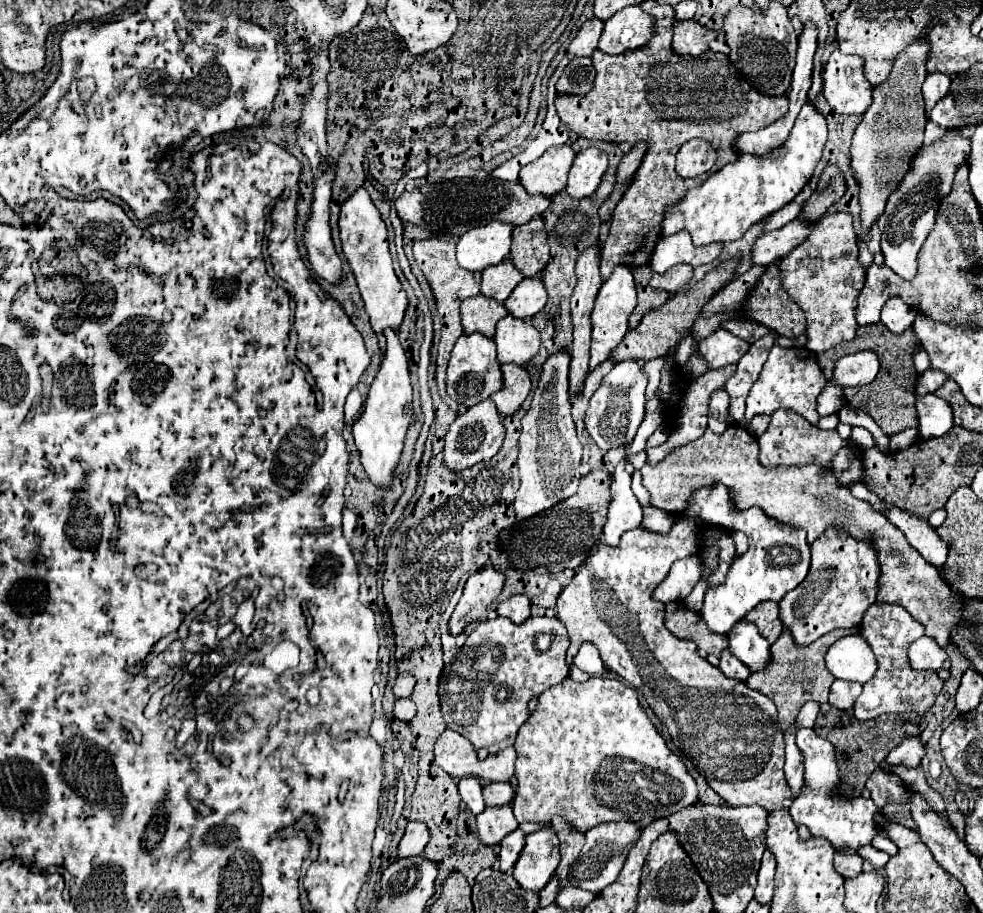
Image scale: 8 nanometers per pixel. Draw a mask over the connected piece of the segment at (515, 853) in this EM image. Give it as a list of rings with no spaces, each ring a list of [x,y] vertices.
[[[521,829],[509,833],[503,841],[501,841],[501,851],[499,851],[499,869],[501,871],[509,871],[513,869],[513,865],[519,859],[521,849],[525,847],[525,833]]]

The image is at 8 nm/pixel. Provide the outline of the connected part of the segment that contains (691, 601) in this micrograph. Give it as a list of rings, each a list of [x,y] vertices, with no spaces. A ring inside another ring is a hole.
[[[703,575],[701,579],[699,579],[699,583],[695,585],[695,589],[689,593],[689,597],[685,599],[685,607],[689,609],[689,611],[699,611],[701,609],[701,605],[703,605],[703,595],[705,595],[705,591],[707,591],[707,587],[709,587],[709,579],[707,579],[707,575]]]

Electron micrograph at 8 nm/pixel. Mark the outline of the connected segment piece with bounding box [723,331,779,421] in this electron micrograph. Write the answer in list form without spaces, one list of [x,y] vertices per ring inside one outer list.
[[[771,331],[767,333],[765,337],[761,337],[759,341],[755,341],[751,345],[751,349],[747,351],[747,355],[737,363],[737,369],[735,373],[725,381],[723,389],[729,393],[731,397],[731,417],[737,421],[741,419],[741,415],[745,413],[745,399],[747,399],[747,393],[749,389],[753,387],[753,383],[757,381],[761,369],[763,369],[763,363],[771,351],[771,347],[775,345],[775,339],[779,337],[777,331]]]

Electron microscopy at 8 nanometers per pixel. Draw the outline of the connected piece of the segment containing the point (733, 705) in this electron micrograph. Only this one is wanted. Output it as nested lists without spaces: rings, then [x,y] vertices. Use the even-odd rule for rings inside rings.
[[[687,517],[675,519],[671,531],[665,533],[665,535],[651,533],[651,531],[647,531],[647,529],[643,529],[643,527],[637,527],[637,529],[631,529],[631,531],[623,533],[621,545],[617,545],[617,547],[607,547],[607,545],[603,545],[603,541],[599,541],[597,551],[591,551],[591,553],[589,553],[589,559],[585,559],[585,563],[581,565],[581,569],[575,573],[575,577],[571,579],[571,583],[561,591],[561,595],[559,595],[559,599],[557,599],[557,611],[559,611],[559,613],[557,613],[557,619],[565,625],[565,629],[567,629],[567,633],[569,633],[569,641],[571,641],[571,645],[569,645],[569,649],[567,649],[567,657],[565,657],[567,667],[573,667],[573,657],[577,655],[577,651],[579,651],[579,647],[581,647],[583,643],[593,643],[593,645],[599,649],[605,667],[607,667],[609,671],[615,671],[615,673],[617,673],[619,677],[623,677],[631,687],[635,687],[637,691],[641,691],[641,695],[645,697],[645,701],[649,703],[649,707],[653,709],[653,713],[655,713],[655,715],[665,723],[665,727],[669,729],[669,735],[671,735],[673,745],[675,745],[687,759],[691,759],[691,763],[695,765],[695,769],[697,769],[697,771],[705,777],[705,781],[709,783],[709,787],[711,787],[717,795],[721,795],[731,807],[761,805],[761,807],[767,809],[767,811],[789,809],[789,805],[793,803],[795,797],[793,797],[793,793],[791,793],[791,789],[789,789],[789,785],[787,785],[787,781],[785,781],[785,777],[783,777],[785,743],[783,743],[783,731],[781,731],[779,721],[777,721],[777,707],[775,707],[775,703],[771,701],[771,697],[767,697],[767,695],[763,695],[763,693],[759,693],[759,691],[749,689],[745,683],[741,683],[741,681],[737,681],[737,679],[725,677],[717,667],[709,665],[709,663],[697,653],[697,645],[695,645],[693,641],[689,641],[689,639],[679,639],[679,637],[671,635],[671,633],[665,629],[665,625],[663,625],[665,605],[653,599],[655,587],[661,583],[661,579],[665,579],[665,575],[669,573],[669,567],[673,565],[673,561],[695,555],[695,553],[697,553],[697,547],[699,547],[697,523],[695,523],[693,519],[687,519]]]

